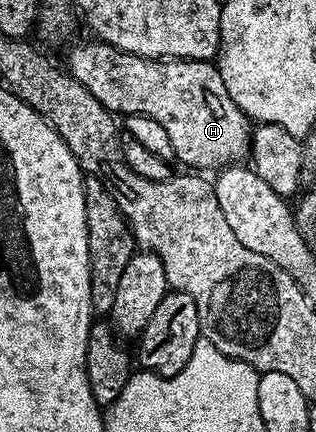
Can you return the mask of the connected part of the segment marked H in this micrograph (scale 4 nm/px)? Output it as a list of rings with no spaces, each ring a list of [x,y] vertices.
[[[91,40],[80,42],[68,54],[66,69],[72,77],[77,78],[82,85],[105,106],[107,110],[119,112],[121,115],[141,114],[150,116],[150,120],[158,120],[162,128],[170,135],[170,144],[174,144],[175,161],[185,162],[185,167],[196,172],[215,171],[233,164],[240,164],[249,157],[252,149],[252,130],[249,119],[230,100],[230,92],[226,92],[226,84],[220,75],[219,65],[211,61],[191,62],[185,58],[161,60],[159,58],[143,58],[133,54],[125,54],[109,42]]]

